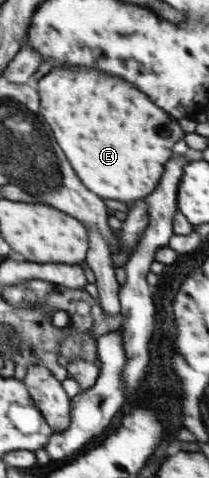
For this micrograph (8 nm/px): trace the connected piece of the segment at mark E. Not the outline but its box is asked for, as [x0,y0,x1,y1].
[38,65,181,203]

